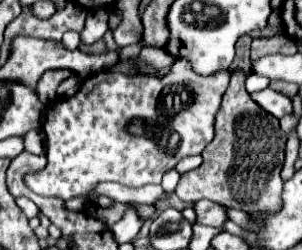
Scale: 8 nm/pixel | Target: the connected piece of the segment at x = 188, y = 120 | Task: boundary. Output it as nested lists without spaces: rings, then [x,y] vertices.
[[[176,61],[166,75],[138,73],[134,77],[102,71],[82,81],[78,93],[70,99],[58,99],[46,109],[42,131],[46,137],[46,167],[24,175],[26,187],[42,197],[60,197],[64,201],[74,197],[90,199],[98,183],[116,181],[126,187],[144,187],[148,183],[160,185],[164,173],[190,155],[200,155],[214,137],[214,115],[220,109],[222,95],[228,87],[230,71],[220,69],[208,77],[198,75],[188,61]]]

